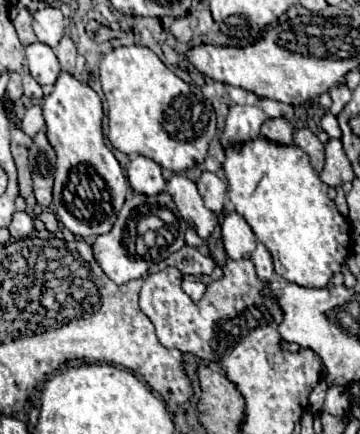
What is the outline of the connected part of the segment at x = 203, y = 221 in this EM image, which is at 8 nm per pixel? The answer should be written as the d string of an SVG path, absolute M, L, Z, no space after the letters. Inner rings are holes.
M174 174L166 182L166 190L174 198L174 202L180 210L182 218L188 222L188 226L194 228L198 232L198 236L202 236L206 240L210 236L210 232L214 230L214 226L216 226L216 218L204 206L196 184L190 178L182 176L182 174Z

